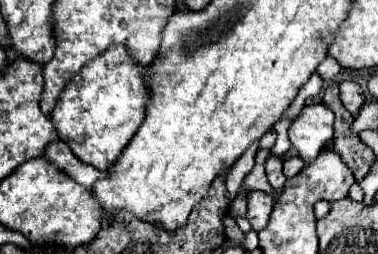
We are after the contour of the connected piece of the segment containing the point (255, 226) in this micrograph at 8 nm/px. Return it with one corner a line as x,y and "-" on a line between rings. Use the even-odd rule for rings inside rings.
246,190
246,198
248,198
248,204
246,204
246,220
250,222
252,230
260,232
266,224
268,224
268,216
272,212
272,196
260,192
260,190

